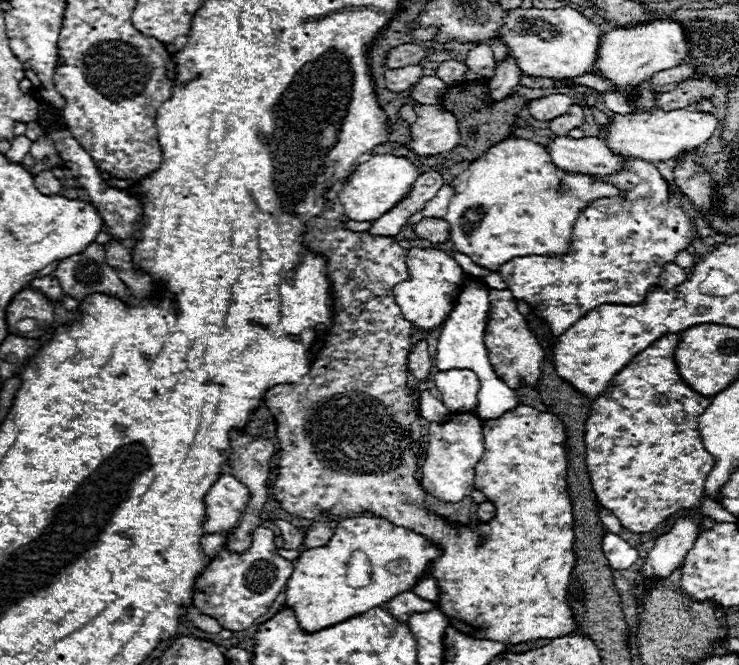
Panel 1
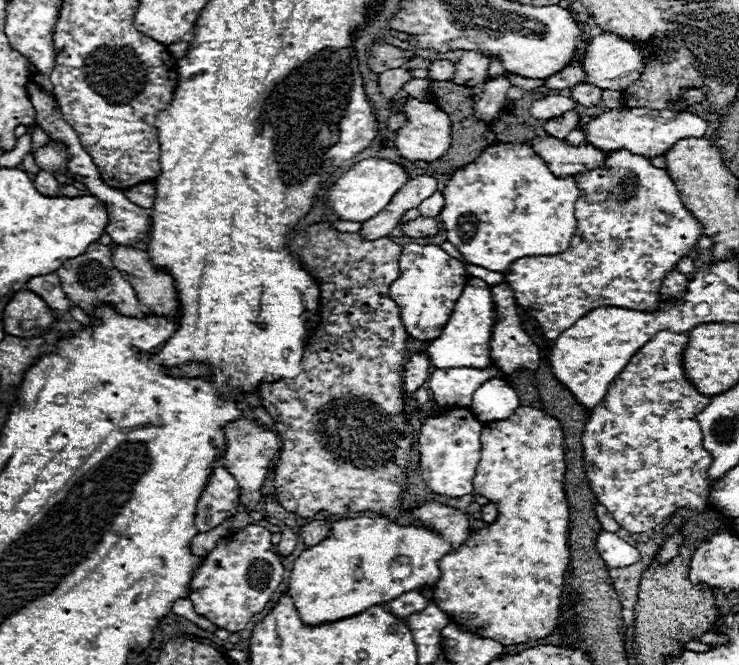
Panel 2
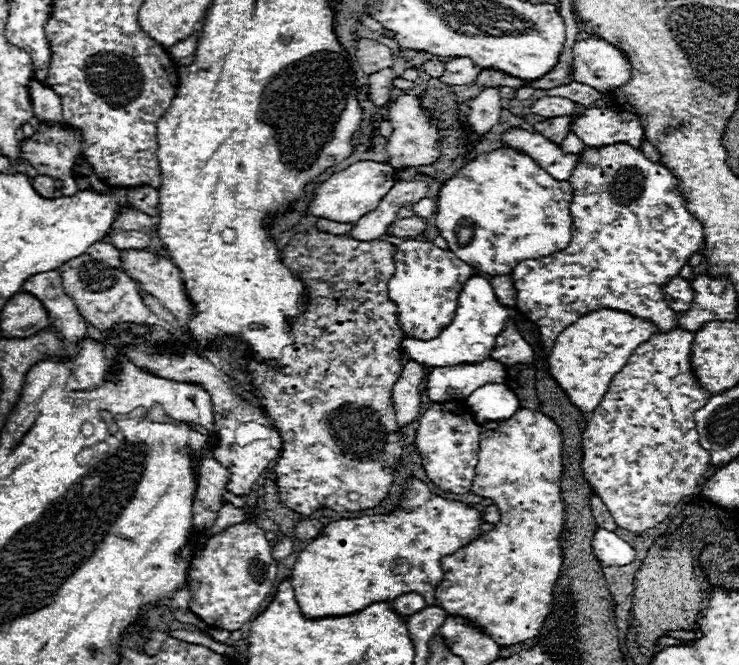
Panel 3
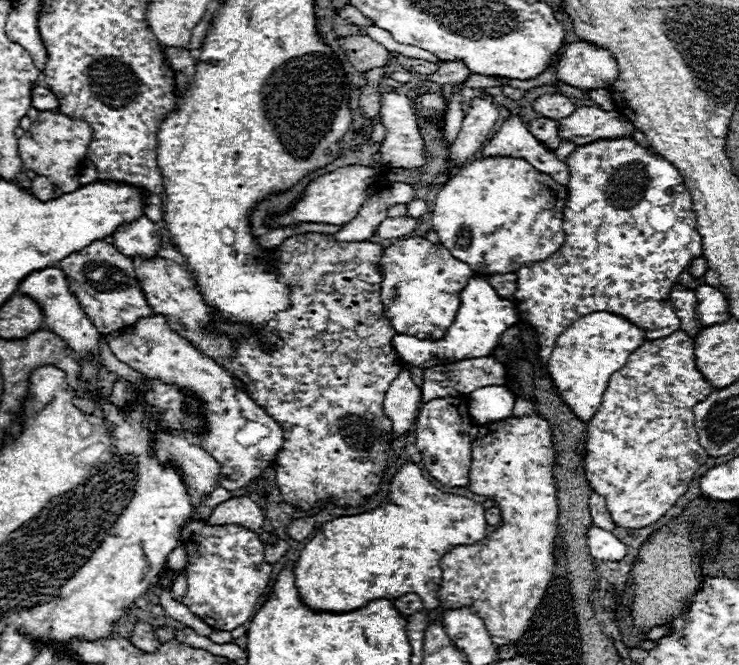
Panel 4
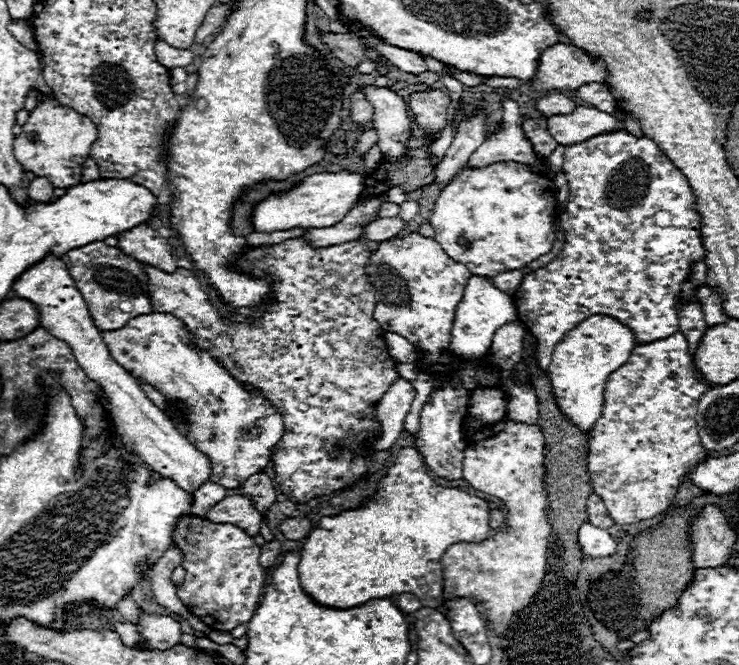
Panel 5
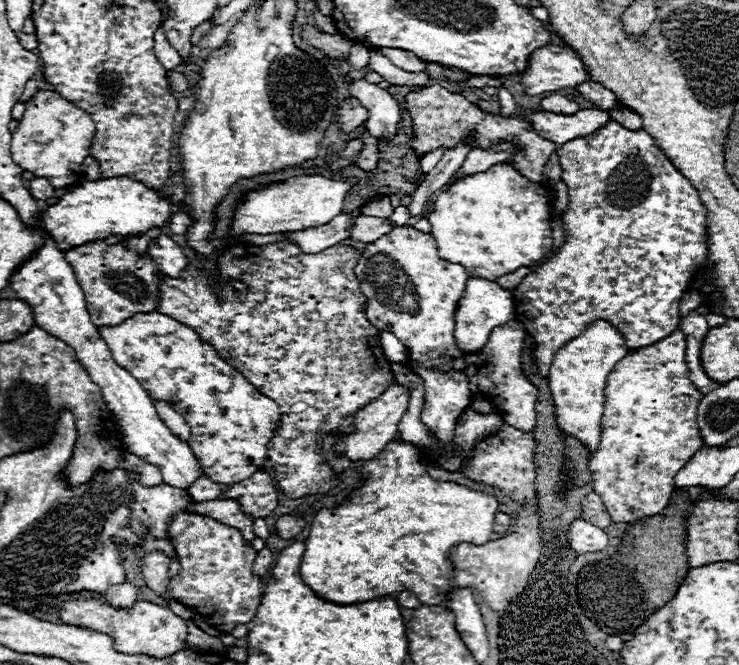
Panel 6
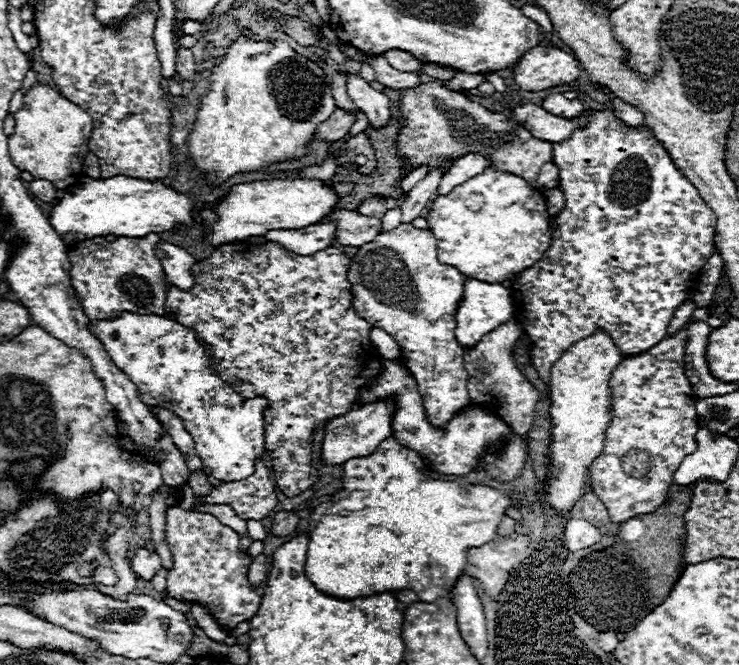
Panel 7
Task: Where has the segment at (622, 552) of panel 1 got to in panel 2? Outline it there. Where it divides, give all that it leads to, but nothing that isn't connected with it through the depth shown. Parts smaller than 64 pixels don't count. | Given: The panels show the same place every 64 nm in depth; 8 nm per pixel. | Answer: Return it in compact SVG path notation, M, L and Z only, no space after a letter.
M602 530L598 534L596 550L600 552L602 560L608 564L608 568L626 568L638 562L640 554L636 548L632 548L628 542L618 538L614 532Z

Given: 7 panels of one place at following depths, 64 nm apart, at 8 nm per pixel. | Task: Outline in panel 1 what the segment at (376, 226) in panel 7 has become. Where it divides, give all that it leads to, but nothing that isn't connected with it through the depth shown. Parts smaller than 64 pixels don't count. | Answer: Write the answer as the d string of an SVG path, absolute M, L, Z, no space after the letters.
M424 218L414 226L414 232L434 244L444 244L446 240L450 240L450 224L442 218Z

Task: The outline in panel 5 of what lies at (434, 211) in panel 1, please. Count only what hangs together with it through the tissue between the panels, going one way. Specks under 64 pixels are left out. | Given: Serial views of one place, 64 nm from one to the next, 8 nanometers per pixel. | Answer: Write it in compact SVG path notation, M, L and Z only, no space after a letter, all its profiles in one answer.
M406 200L406 202L400 206L400 214L398 214L398 218L410 222L410 220L414 220L418 214L420 214L420 204L414 202L414 200Z

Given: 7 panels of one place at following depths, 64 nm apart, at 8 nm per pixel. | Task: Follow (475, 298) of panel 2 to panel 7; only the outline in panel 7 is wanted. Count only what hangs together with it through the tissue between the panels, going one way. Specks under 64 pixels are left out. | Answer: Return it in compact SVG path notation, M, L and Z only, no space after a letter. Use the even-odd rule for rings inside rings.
M468 278L468 284L464 286L464 300L460 300L460 308L456 312L456 340L464 348L474 348L488 332L492 332L500 324L506 324L512 316L514 304L510 288L504 288L502 284L488 284ZM372 330L372 336L370 336L372 344L376 344L378 352L386 358L386 360L398 360L400 358L400 348L396 344L396 340L390 336L390 334L384 334L382 330Z

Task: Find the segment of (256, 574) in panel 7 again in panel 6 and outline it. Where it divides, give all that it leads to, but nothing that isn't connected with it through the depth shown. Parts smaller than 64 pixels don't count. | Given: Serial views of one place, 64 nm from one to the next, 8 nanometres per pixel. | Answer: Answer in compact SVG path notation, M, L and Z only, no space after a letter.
M262 548L256 556L254 572L258 572L258 576L266 576L268 570L272 568L272 562L274 562L274 552L270 548Z

